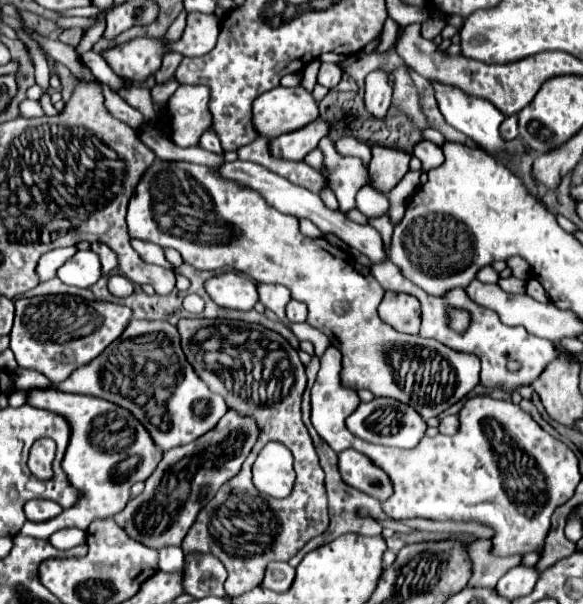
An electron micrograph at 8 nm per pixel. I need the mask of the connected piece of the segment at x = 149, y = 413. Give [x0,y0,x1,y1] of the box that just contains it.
[55,321,229,449]

